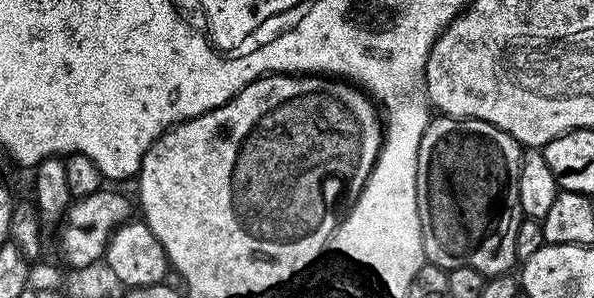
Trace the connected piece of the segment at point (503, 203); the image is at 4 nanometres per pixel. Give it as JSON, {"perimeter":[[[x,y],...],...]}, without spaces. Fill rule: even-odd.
{"perimeter":[[[437,116],[430,121],[428,128],[423,132],[423,140],[419,140],[419,160],[417,161],[417,211],[421,221],[421,239],[426,259],[434,266],[441,266],[445,271],[451,271],[460,266],[475,268],[475,272],[483,272],[486,278],[494,278],[496,274],[508,274],[518,265],[516,256],[516,237],[523,219],[519,204],[519,168],[521,167],[521,143],[507,132],[495,128],[495,124],[487,124],[483,120],[474,118],[451,118]]]}

